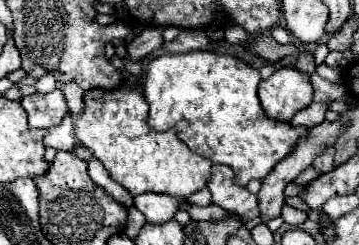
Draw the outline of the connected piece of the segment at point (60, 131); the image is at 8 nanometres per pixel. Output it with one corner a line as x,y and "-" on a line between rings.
67,115
59,125
47,129
45,147
71,151
75,145
77,145
77,139
75,139
75,133
73,133
73,119
71,119
71,115

